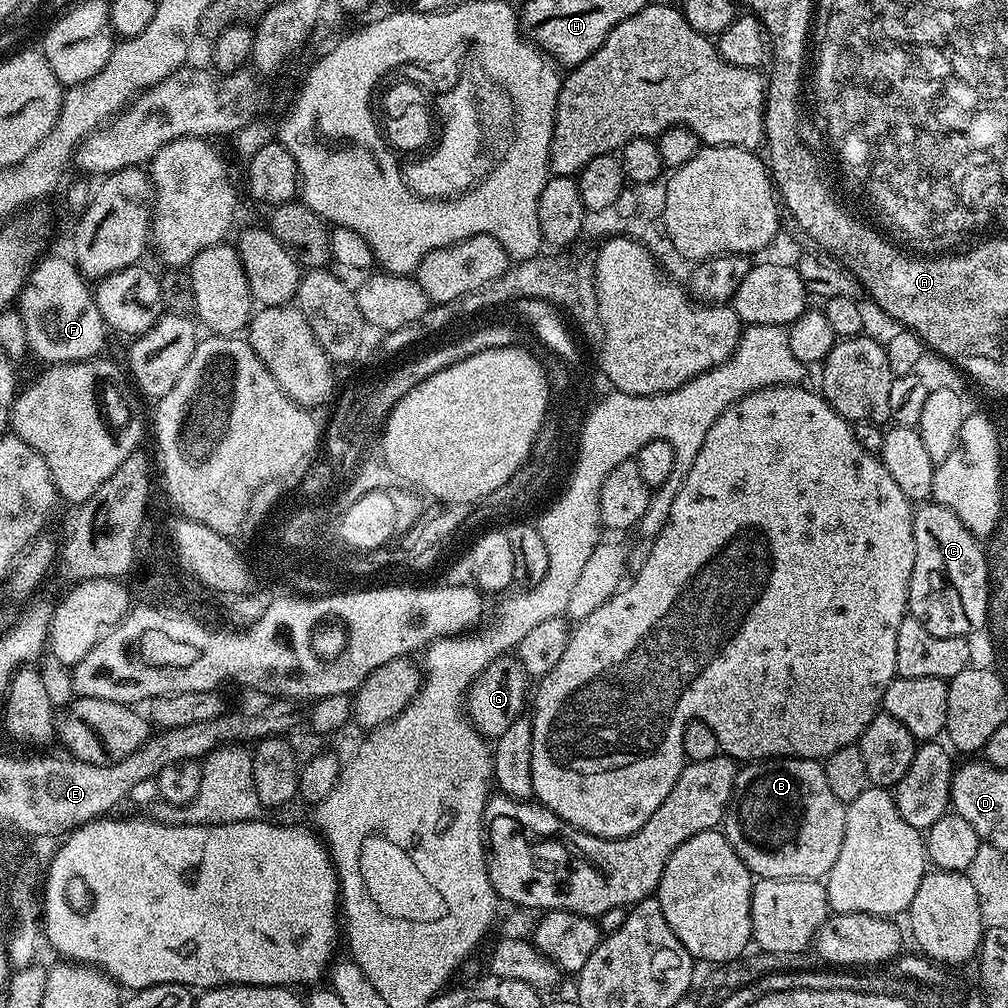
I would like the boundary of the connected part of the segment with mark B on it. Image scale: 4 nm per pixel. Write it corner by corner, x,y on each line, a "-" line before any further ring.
785,757
765,764
752,762
737,771
722,831
753,877
823,881
834,862
838,862
838,850
842,850
842,838
846,834
847,813
846,805
830,790
819,761

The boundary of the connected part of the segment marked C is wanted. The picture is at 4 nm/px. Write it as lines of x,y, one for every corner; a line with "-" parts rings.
935,502
921,503
919,507
915,509
912,517
912,525
914,526
914,538
916,539
916,557
914,558
914,570
912,571
912,578
910,580
910,586
908,587
908,612
910,615
918,622
922,622
922,626
926,626
926,630
930,630
930,634
938,634
938,638
954,638
955,636
969,638
976,632
985,631
988,623
988,596
990,587
987,554
981,537
973,534
971,530
952,513
952,510
948,505

